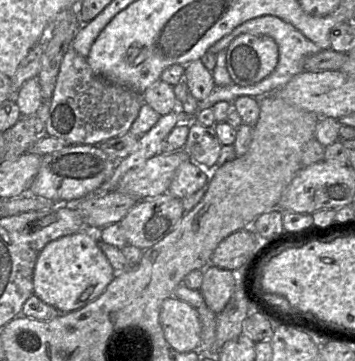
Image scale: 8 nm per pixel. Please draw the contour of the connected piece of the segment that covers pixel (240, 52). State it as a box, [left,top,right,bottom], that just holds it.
[226,34,278,86]

